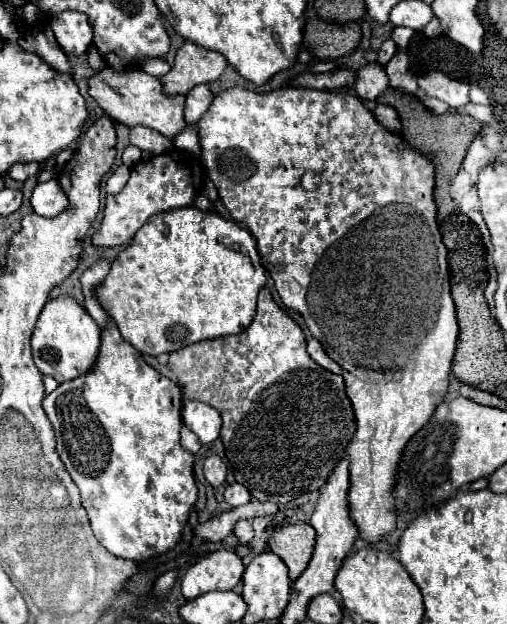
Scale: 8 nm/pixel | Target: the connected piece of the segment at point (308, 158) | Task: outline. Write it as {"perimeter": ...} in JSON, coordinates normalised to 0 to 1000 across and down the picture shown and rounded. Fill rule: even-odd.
{"perimeter":[[[458,139],[422,155],[406,184],[391,194],[398,255],[410,268],[410,280],[430,303],[430,313],[442,332],[454,338],[462,354],[481,354],[489,370],[505,383],[509,405],[517,412],[517,425],[529,431],[533,444],[544,454],[544,466],[552,470],[556,486],[568,495],[588,498],[615,540],[623,540],[639,563],[675,588],[675,604],[682,611],[682,630],[694,643],[694,659],[702,668],[702,694],[690,707],[682,726],[690,736],[690,784],[686,784],[686,816],[690,832],[706,848],[706,861],[722,870],[757,867],[781,848],[781,800],[773,796],[773,784],[781,784],[781,745],[789,742],[789,726],[797,726],[797,713],[848,675],[864,646],[872,646],[884,627],[888,588],[895,559],[903,550],[903,511],[899,492],[888,473],[888,438],[884,438],[884,402],[872,389],[872,377],[864,370],[860,351],[860,325],[856,325],[856,264],[852,258],[809,236],[805,226],[789,213],[761,210],[730,175],[718,171],[714,159],[686,146],[627,146],[627,143],[588,143],[588,139],[556,139],[536,149],[501,149],[477,139]],[[600,277],[623,277],[631,293],[623,303],[607,306],[596,300]]]}

